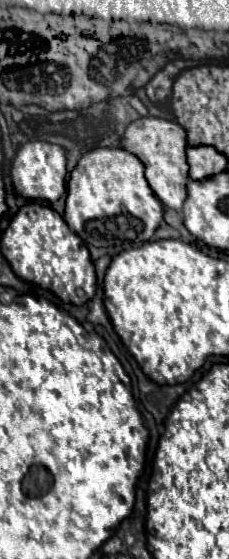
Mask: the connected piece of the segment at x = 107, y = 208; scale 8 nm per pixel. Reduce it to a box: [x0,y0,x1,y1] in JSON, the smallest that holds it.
[64,149,164,247]

